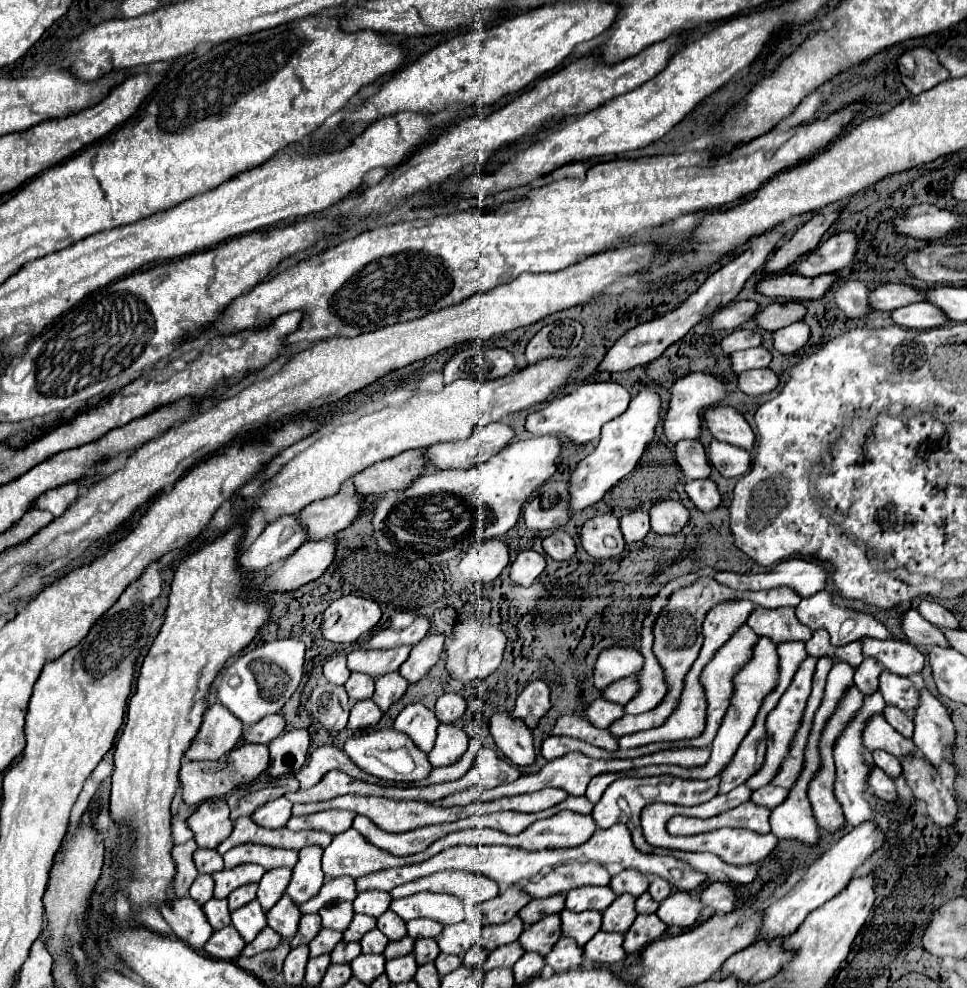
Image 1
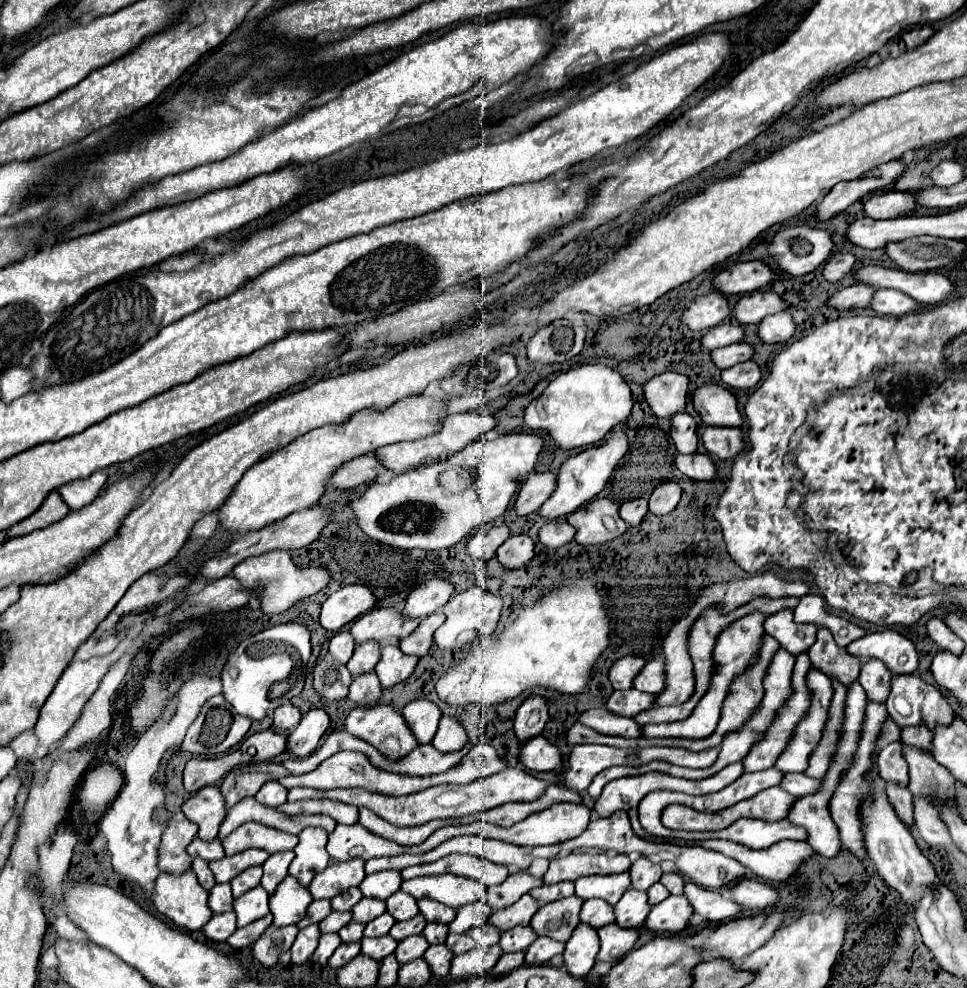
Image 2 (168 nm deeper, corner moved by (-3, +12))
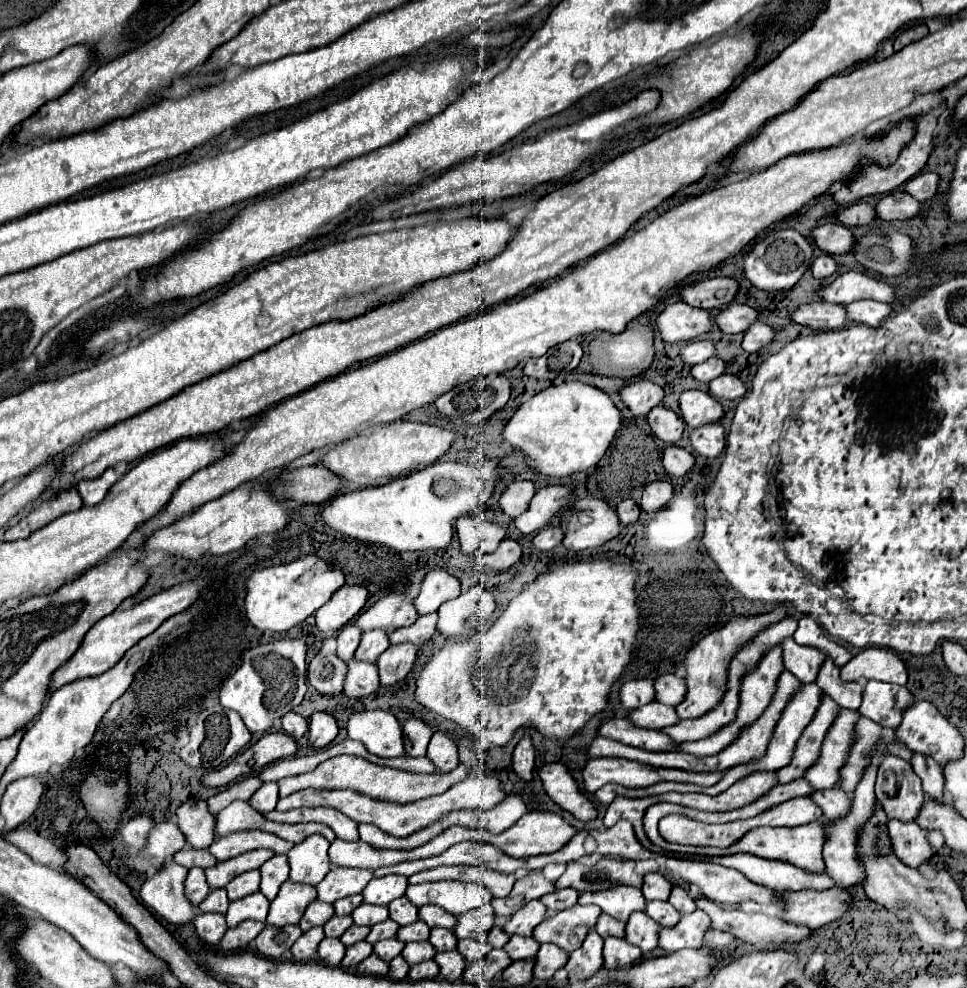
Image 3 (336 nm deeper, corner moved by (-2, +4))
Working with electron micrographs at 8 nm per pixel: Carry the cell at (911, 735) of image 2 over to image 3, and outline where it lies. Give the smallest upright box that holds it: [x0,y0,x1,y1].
[911,753,943,801]

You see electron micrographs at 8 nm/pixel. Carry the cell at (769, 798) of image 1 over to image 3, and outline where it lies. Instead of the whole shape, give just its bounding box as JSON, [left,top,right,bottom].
[809,787,849,819]

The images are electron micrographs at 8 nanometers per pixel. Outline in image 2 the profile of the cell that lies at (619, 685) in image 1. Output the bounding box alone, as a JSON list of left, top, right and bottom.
[634,659,664,695]

